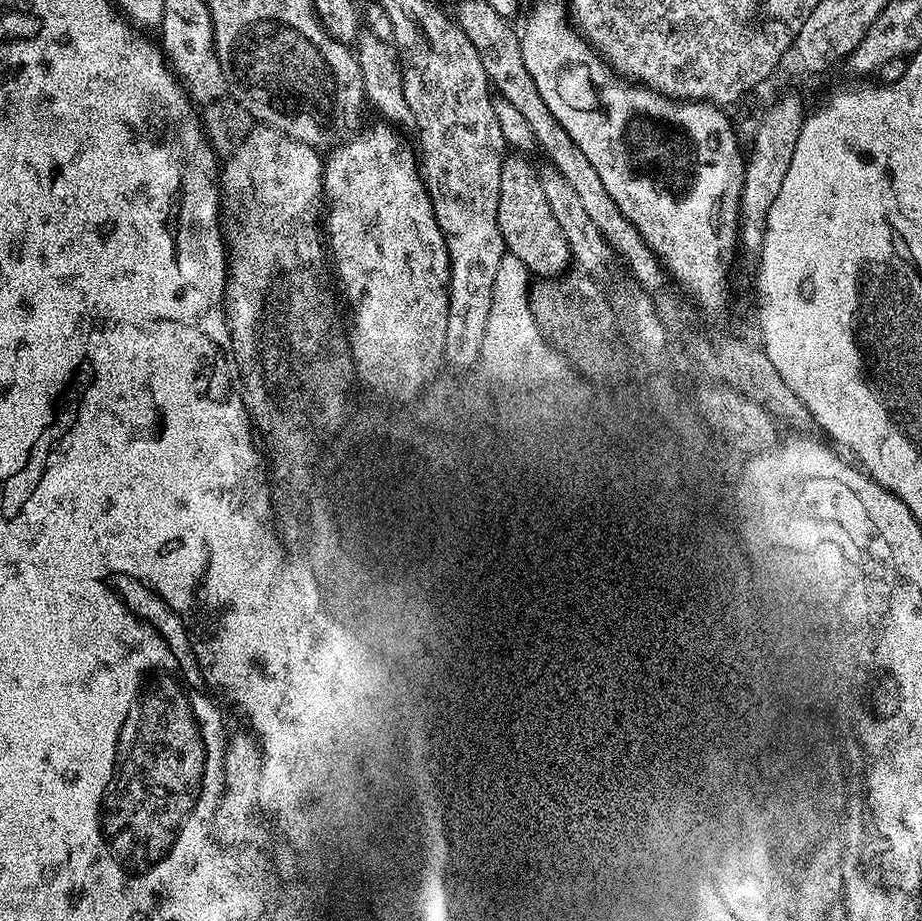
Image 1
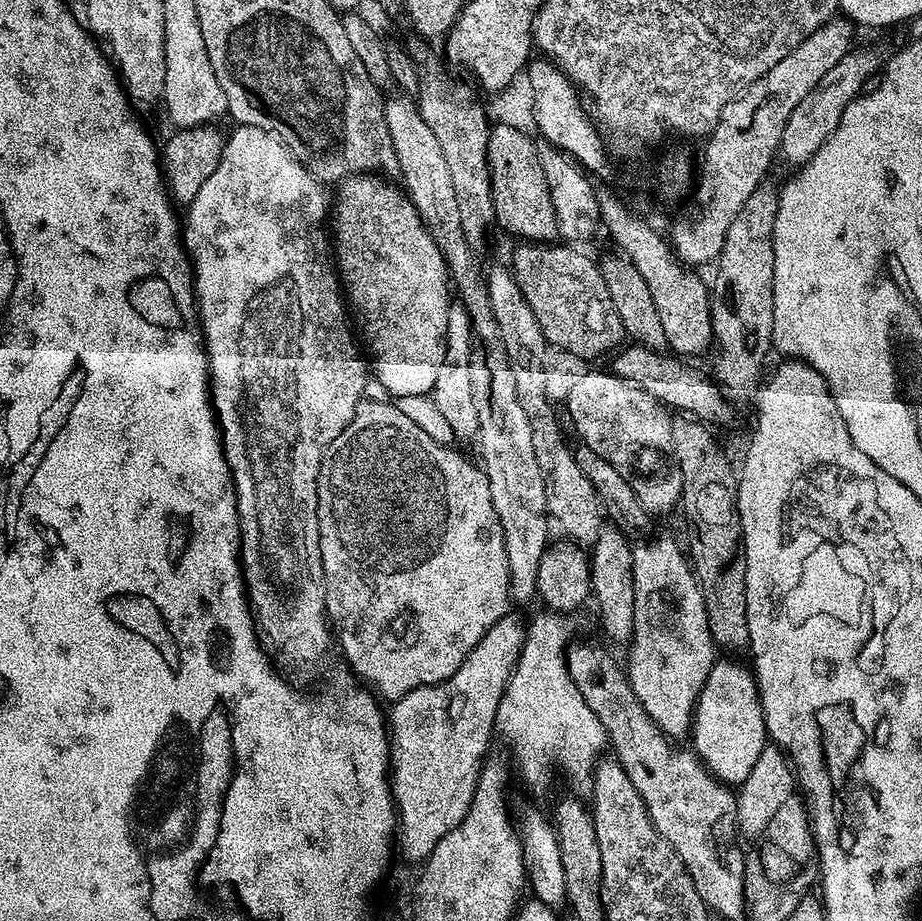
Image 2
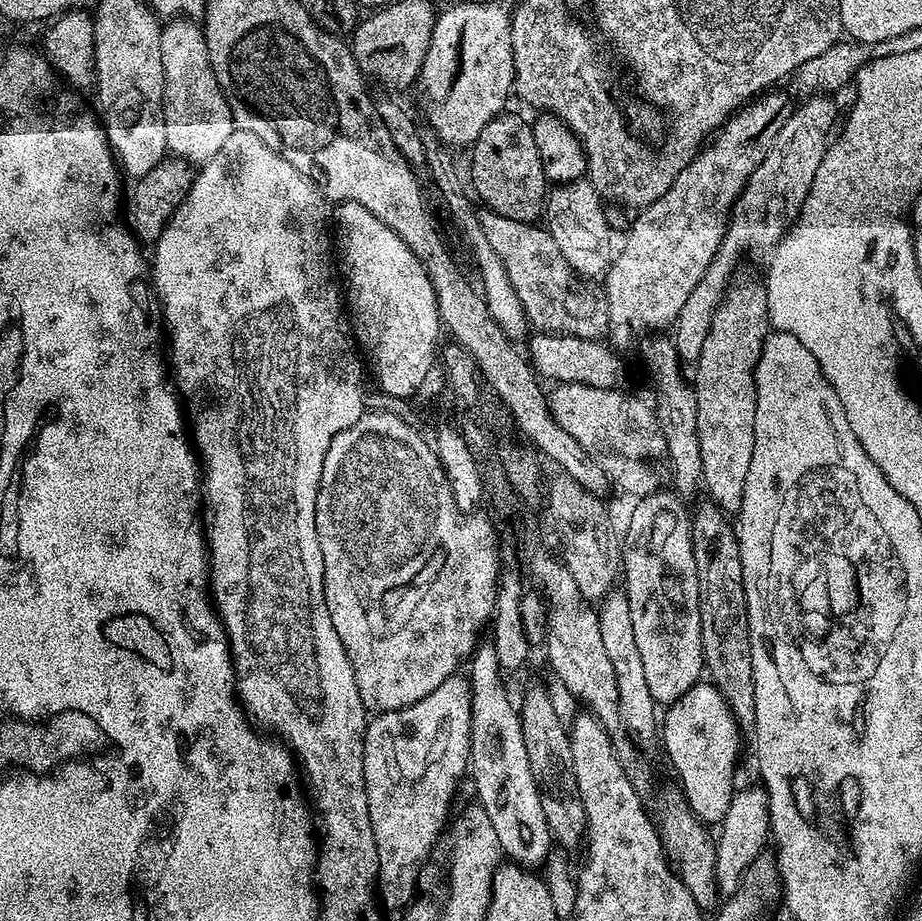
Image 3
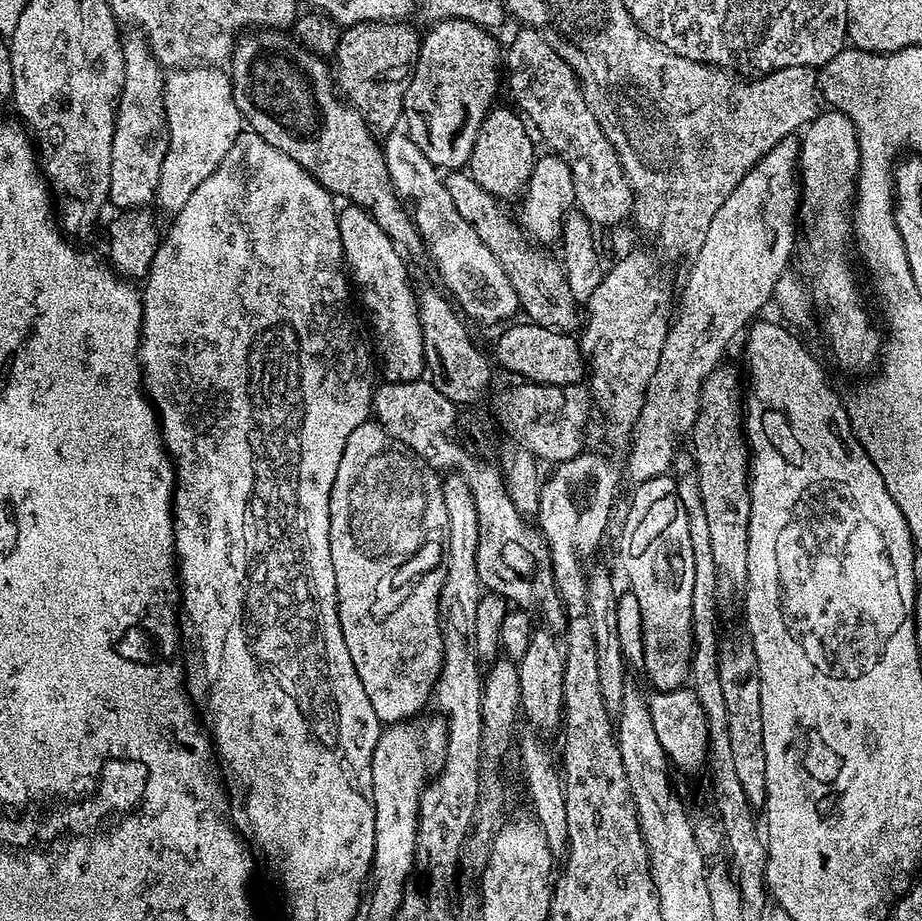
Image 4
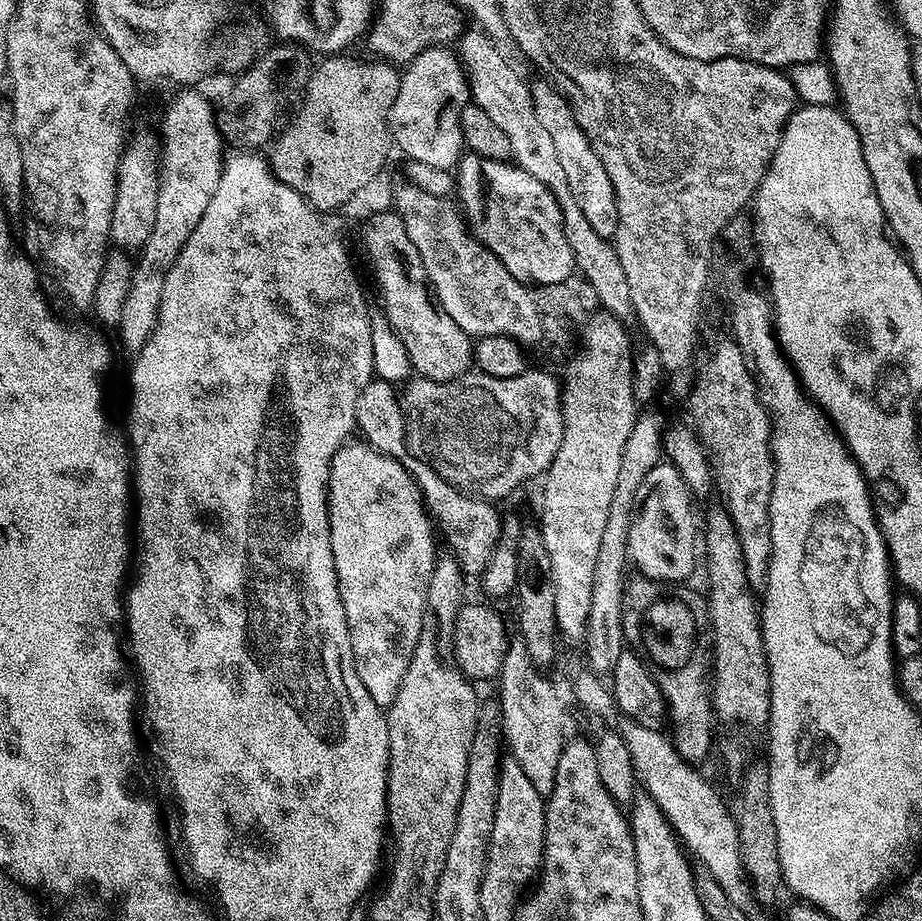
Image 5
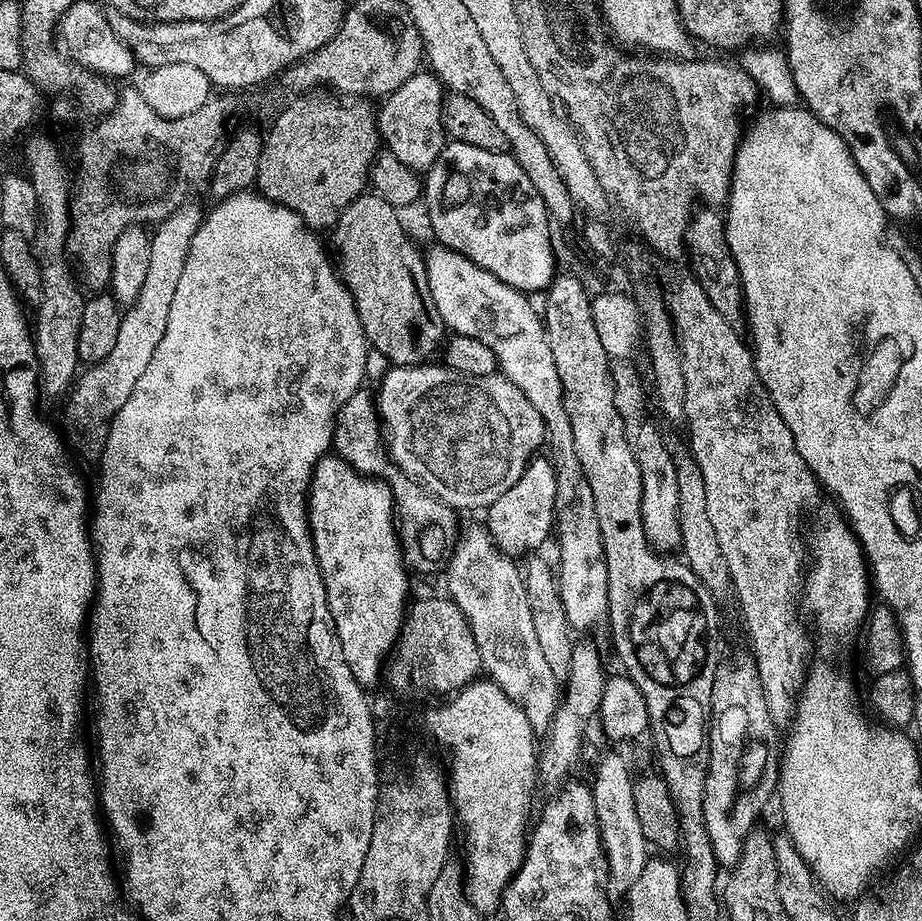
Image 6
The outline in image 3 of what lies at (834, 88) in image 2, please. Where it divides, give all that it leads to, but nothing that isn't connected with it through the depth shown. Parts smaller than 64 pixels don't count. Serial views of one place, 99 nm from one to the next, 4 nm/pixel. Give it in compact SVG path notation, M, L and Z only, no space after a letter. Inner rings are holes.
M809 95L805 104L800 104L797 108L795 105L791 109L770 150L766 150L766 158L762 158L758 170L750 174L743 197L736 201L732 215L728 217L728 229L722 238L722 246L718 246L718 254L714 254L714 260L702 274L698 286L690 290L686 306L682 306L674 321L676 353L681 361L695 362L702 354L702 342L706 342L706 334L712 329L712 319L720 304L720 297L728 291L728 285L734 276L732 271L743 258L744 252L751 248L775 249L796 221L801 206L810 194L814 174L818 174L818 166L822 166L822 158L828 152L830 137L833 135L832 127L836 124L836 104L828 96L830 95Z

